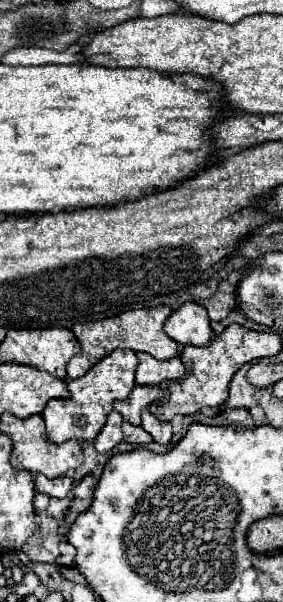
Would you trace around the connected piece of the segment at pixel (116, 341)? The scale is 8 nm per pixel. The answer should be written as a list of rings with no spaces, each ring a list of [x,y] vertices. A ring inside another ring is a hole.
[[[152,307],[152,309],[132,309],[126,311],[118,317],[110,317],[104,321],[94,321],[94,323],[78,323],[72,327],[74,335],[78,337],[82,345],[82,353],[78,357],[70,359],[68,365],[68,381],[82,377],[92,365],[96,365],[104,355],[112,353],[114,349],[132,349],[132,351],[144,351],[152,355],[158,361],[168,361],[178,355],[178,343],[174,343],[166,333],[164,333],[164,321],[168,319],[172,311],[168,307]]]

